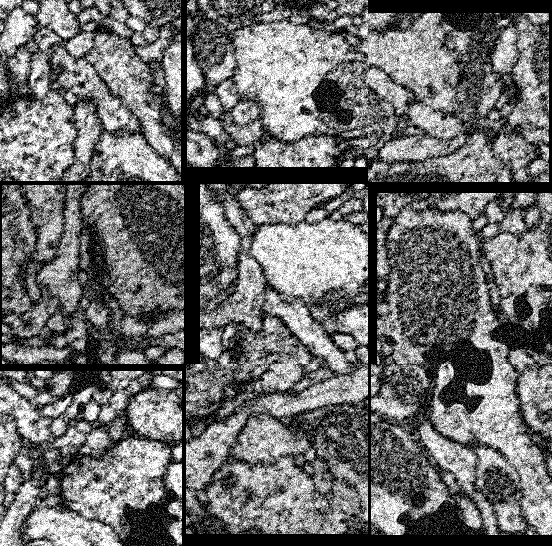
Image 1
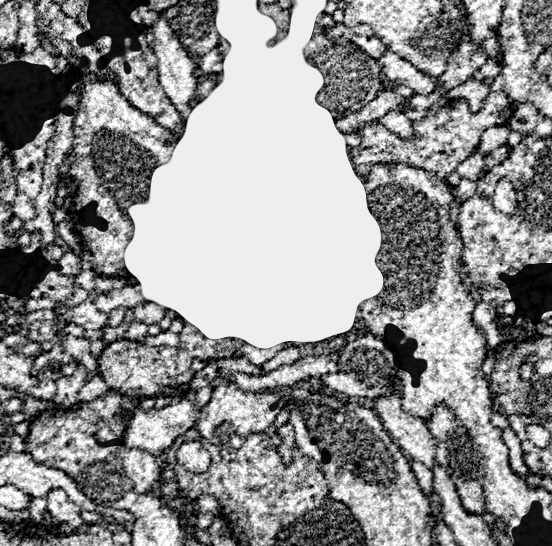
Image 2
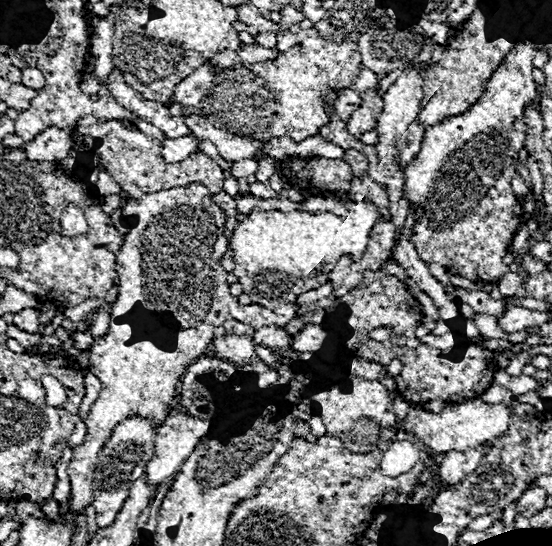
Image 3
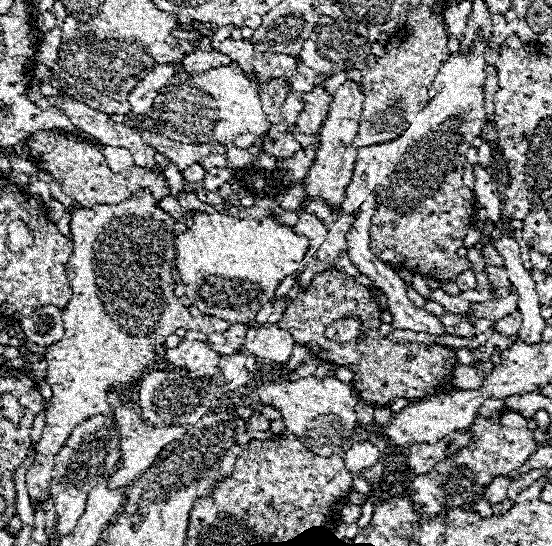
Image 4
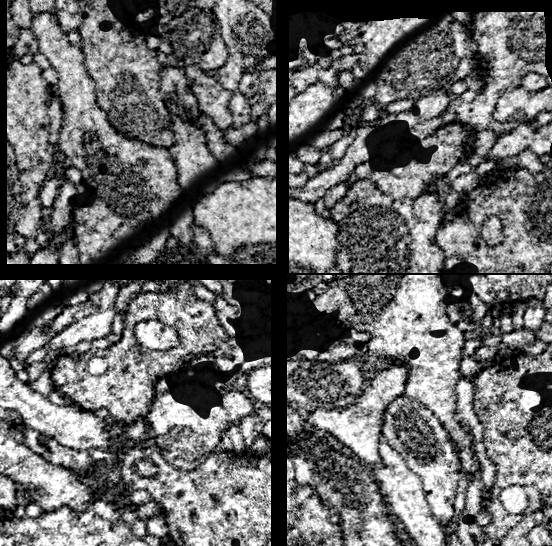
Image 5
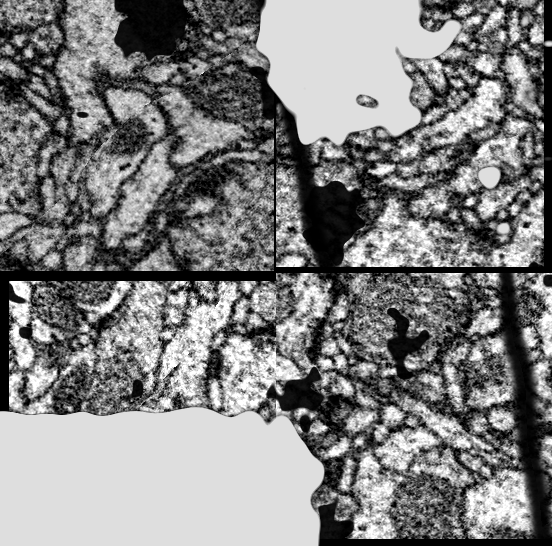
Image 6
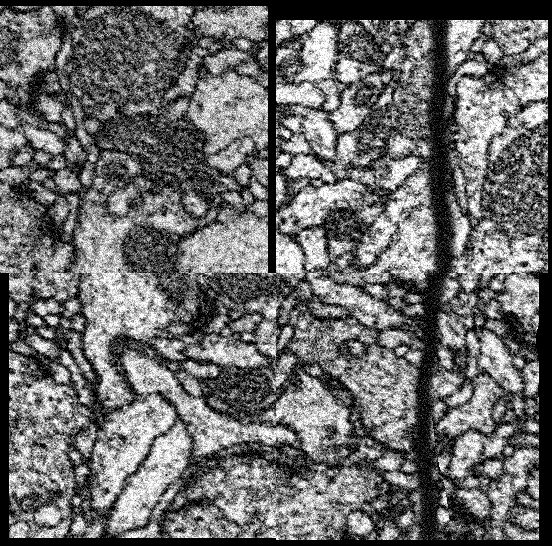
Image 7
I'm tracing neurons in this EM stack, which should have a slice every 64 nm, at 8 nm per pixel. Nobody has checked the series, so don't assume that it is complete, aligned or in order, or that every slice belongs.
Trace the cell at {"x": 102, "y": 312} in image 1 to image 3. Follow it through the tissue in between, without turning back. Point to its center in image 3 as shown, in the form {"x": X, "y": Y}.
{"x": 531, "y": 265}

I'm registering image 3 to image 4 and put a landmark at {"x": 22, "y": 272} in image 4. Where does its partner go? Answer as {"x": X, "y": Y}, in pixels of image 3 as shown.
{"x": 72, "y": 259}

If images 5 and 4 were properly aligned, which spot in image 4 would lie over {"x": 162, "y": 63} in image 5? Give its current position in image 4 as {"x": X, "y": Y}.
{"x": 366, "y": 67}

